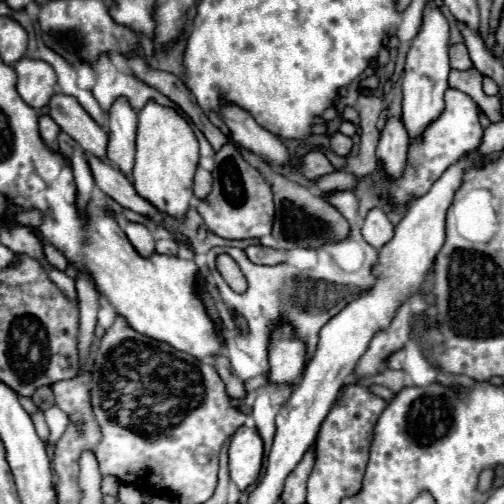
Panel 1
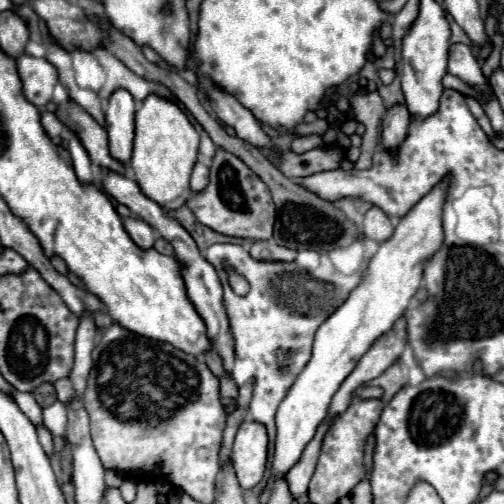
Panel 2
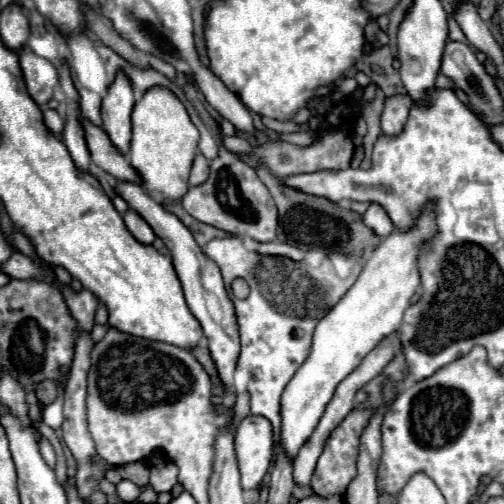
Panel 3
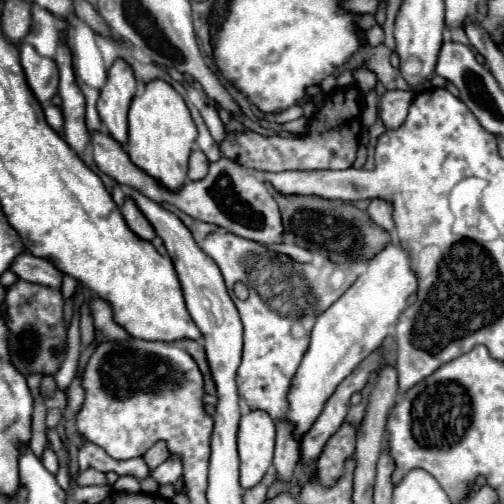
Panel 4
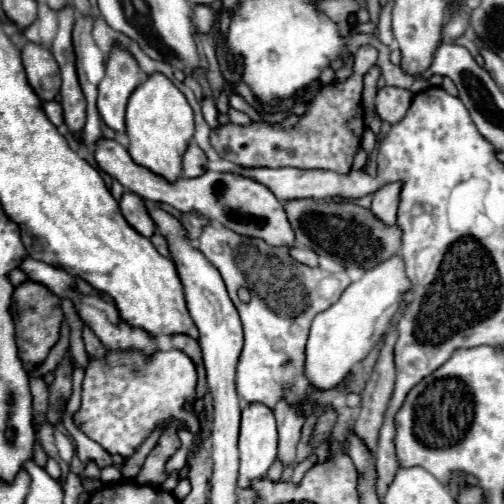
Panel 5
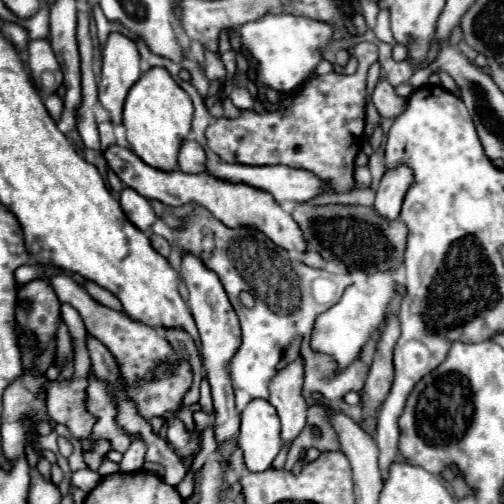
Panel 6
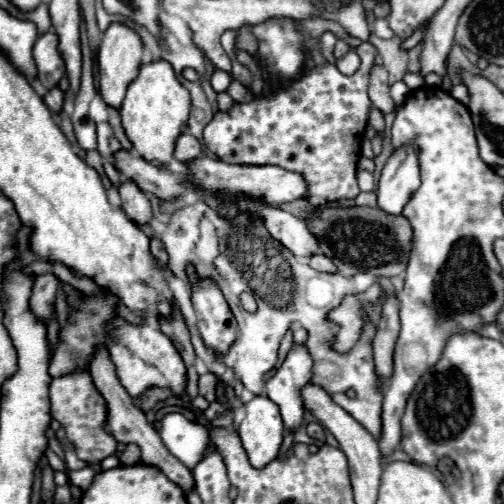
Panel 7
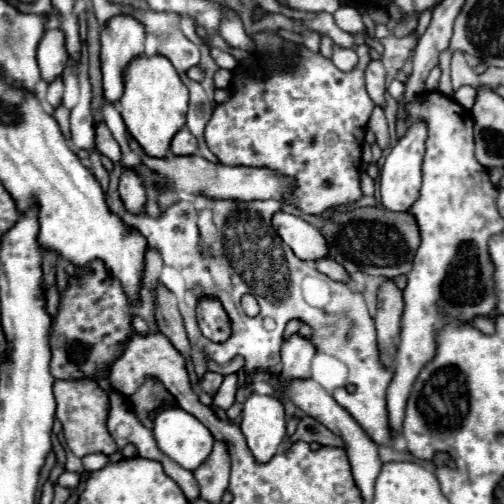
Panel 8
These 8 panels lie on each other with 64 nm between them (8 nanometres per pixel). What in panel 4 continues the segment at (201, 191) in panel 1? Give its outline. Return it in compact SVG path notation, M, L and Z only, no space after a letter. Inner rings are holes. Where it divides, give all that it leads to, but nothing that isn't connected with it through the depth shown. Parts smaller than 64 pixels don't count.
M192 150L190 160L188 160L188 180L202 180L208 172L208 158L204 156L202 150Z

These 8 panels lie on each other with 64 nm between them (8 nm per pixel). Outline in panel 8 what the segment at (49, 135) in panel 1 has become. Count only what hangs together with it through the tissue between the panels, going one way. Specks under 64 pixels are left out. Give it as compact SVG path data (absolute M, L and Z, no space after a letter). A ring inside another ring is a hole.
M58 76L56 80L52 80L52 82L48 84L46 100L56 108L56 106L60 106L60 102L62 102L62 92L64 92L64 86L62 86L62 78Z

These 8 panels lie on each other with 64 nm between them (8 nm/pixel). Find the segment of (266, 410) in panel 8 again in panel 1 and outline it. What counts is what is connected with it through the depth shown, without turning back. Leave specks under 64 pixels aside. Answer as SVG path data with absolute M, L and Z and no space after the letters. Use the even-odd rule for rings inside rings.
M246 426L238 428L232 436L228 450L230 456L230 478L238 490L246 490L258 482L264 458L264 442L256 430Z

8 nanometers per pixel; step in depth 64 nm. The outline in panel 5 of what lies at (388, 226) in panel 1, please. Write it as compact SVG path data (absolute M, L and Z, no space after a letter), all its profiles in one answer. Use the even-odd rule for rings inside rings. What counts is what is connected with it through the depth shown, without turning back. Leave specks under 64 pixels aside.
M392 182L392 184L384 184L384 188L380 188L374 194L372 200L372 212L374 216L378 216L384 224L396 224L396 216L398 216L398 198L400 198L400 182Z

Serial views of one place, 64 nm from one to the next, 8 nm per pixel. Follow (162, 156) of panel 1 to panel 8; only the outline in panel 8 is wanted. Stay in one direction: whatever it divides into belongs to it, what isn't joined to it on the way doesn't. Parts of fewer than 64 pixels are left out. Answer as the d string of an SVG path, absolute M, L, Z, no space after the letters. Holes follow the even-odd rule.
M136 56L124 68L124 94L118 100L118 110L128 132L138 140L148 156L164 158L170 152L172 136L184 126L188 112L188 88L182 84L176 68L166 56Z

